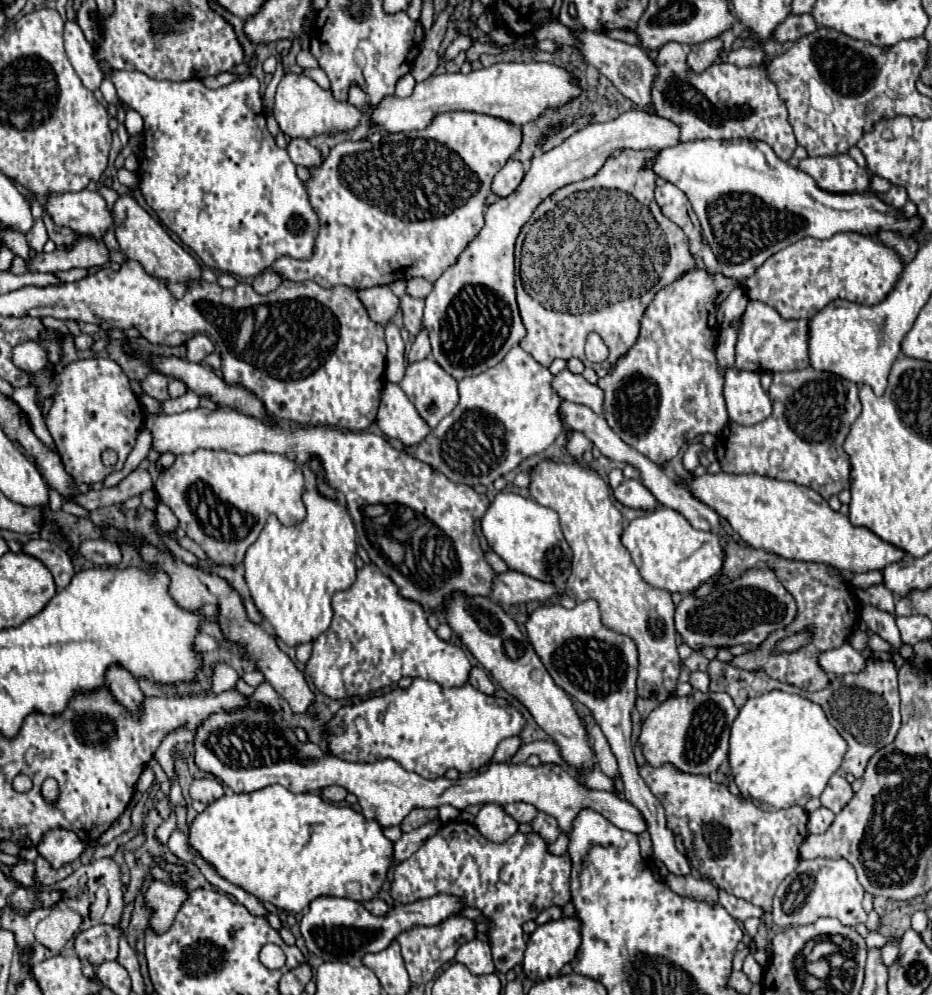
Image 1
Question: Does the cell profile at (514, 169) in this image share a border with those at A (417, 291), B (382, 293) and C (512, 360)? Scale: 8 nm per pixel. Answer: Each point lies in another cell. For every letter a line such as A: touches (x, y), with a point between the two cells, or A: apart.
A: apart
B: apart
C: apart

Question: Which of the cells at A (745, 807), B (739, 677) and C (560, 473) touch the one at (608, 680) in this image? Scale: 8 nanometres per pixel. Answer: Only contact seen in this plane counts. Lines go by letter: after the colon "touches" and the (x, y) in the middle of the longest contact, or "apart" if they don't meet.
A: touches (657, 799)
B: apart
C: touches (617, 633)

